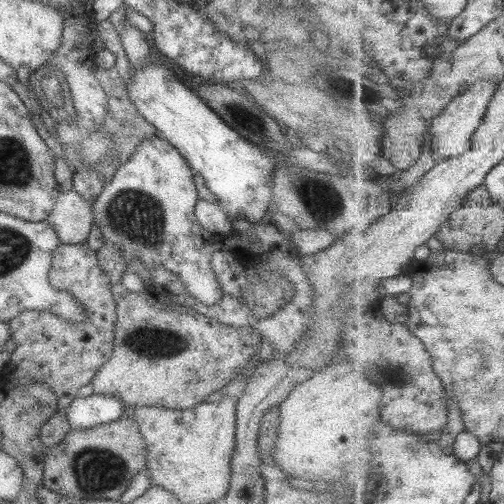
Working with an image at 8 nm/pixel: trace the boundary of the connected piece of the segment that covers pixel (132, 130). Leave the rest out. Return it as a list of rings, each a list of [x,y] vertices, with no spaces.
[[[93,65],[93,74],[95,74],[95,78],[97,78],[101,88],[106,94],[108,112],[106,116],[103,117],[103,121],[97,125],[97,129],[89,131],[87,137],[81,139],[81,149],[82,155],[87,161],[87,165],[92,167],[98,165],[101,156],[105,156],[107,152],[111,152],[111,156],[117,160],[117,163],[111,163],[111,159],[109,159],[109,163],[101,169],[101,174],[103,174],[103,178],[105,178],[105,184],[109,184],[113,172],[135,152],[135,147],[137,147],[143,139],[158,136],[158,133],[157,129],[149,124],[149,122],[143,118],[142,114],[139,114],[139,112],[135,110],[135,107],[129,100],[129,96],[127,96],[125,83],[114,68],[101,69]]]

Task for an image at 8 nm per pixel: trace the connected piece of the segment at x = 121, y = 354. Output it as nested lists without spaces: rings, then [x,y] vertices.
[[[120,283],[109,286],[116,304],[113,350],[109,360],[97,369],[91,379],[93,394],[115,396],[126,407],[137,405],[173,409],[192,408],[216,391],[229,389],[249,358],[260,350],[258,328],[245,325],[226,326],[175,302],[161,302],[146,291],[130,292]]]

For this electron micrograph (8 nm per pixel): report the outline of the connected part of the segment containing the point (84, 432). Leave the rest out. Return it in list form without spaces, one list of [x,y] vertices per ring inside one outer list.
[[[121,418],[87,429],[71,429],[59,444],[45,453],[42,484],[61,495],[71,495],[78,501],[118,500],[134,474],[144,468],[147,444],[133,422],[133,418]]]

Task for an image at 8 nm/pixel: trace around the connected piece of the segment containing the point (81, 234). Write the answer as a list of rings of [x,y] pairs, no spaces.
[[[72,188],[59,192],[45,217],[60,244],[85,243],[92,223],[91,206]]]

